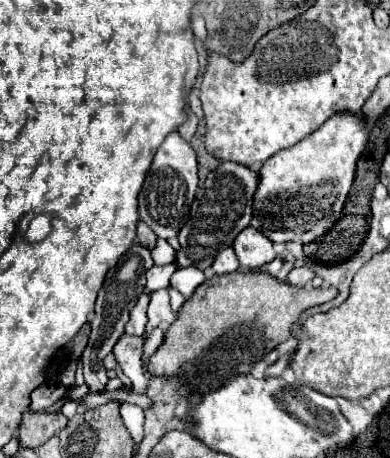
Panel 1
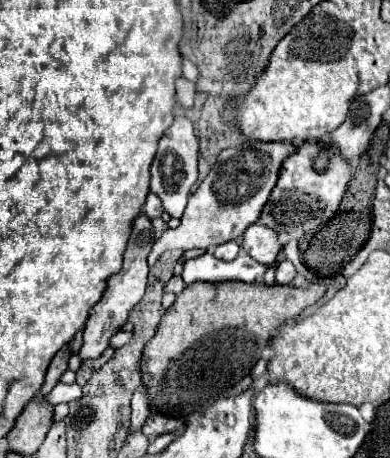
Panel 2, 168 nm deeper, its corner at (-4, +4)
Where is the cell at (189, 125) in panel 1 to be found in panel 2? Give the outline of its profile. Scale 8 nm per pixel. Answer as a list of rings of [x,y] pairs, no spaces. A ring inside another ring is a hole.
[[[177,78],[175,84],[175,92],[177,92],[177,100],[183,108],[191,108],[193,106],[193,98],[195,98],[195,84],[191,84],[187,78]]]

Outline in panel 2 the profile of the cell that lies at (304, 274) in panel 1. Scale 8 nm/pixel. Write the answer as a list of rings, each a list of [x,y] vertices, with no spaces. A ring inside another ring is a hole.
[[[283,260],[283,262],[279,262],[279,266],[277,266],[277,270],[275,270],[275,282],[277,282],[277,284],[289,284],[295,274],[297,274],[297,272],[295,272],[293,264],[291,264],[289,260]]]

